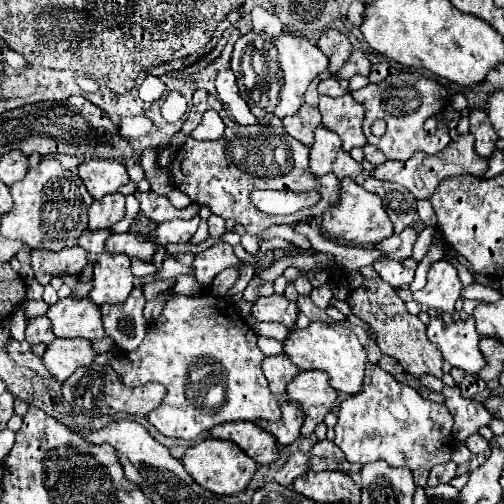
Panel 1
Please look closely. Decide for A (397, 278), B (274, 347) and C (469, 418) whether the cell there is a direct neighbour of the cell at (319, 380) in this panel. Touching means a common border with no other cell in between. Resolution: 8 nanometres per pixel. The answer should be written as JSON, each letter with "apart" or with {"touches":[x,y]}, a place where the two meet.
{"A":"apart","B":"apart","C":"apart"}

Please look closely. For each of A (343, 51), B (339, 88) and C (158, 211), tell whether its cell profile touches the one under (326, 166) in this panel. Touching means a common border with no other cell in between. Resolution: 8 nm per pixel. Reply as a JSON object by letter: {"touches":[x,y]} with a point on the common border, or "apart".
{"A":"apart","B":"apart","C":"apart"}

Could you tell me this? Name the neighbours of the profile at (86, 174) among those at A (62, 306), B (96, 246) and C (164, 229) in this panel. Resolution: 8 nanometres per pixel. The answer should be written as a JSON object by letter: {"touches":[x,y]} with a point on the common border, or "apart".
{"A":"apart","B":"apart","C":"apart"}

